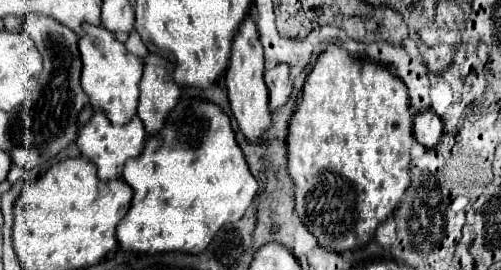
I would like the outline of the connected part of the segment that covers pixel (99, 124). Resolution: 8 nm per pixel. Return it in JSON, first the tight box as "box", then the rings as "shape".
{"box":[77,109,147,181],"shape":[[[95,109],[93,119],[79,131],[77,147],[79,147],[79,151],[81,151],[81,155],[85,159],[89,159],[89,161],[93,161],[97,165],[101,181],[115,181],[115,179],[121,177],[125,161],[133,159],[133,157],[139,157],[143,153],[145,139],[147,139],[147,133],[145,133],[143,123],[141,123],[139,117],[133,117],[127,125],[119,127],[119,125],[111,123],[105,113]]]}

